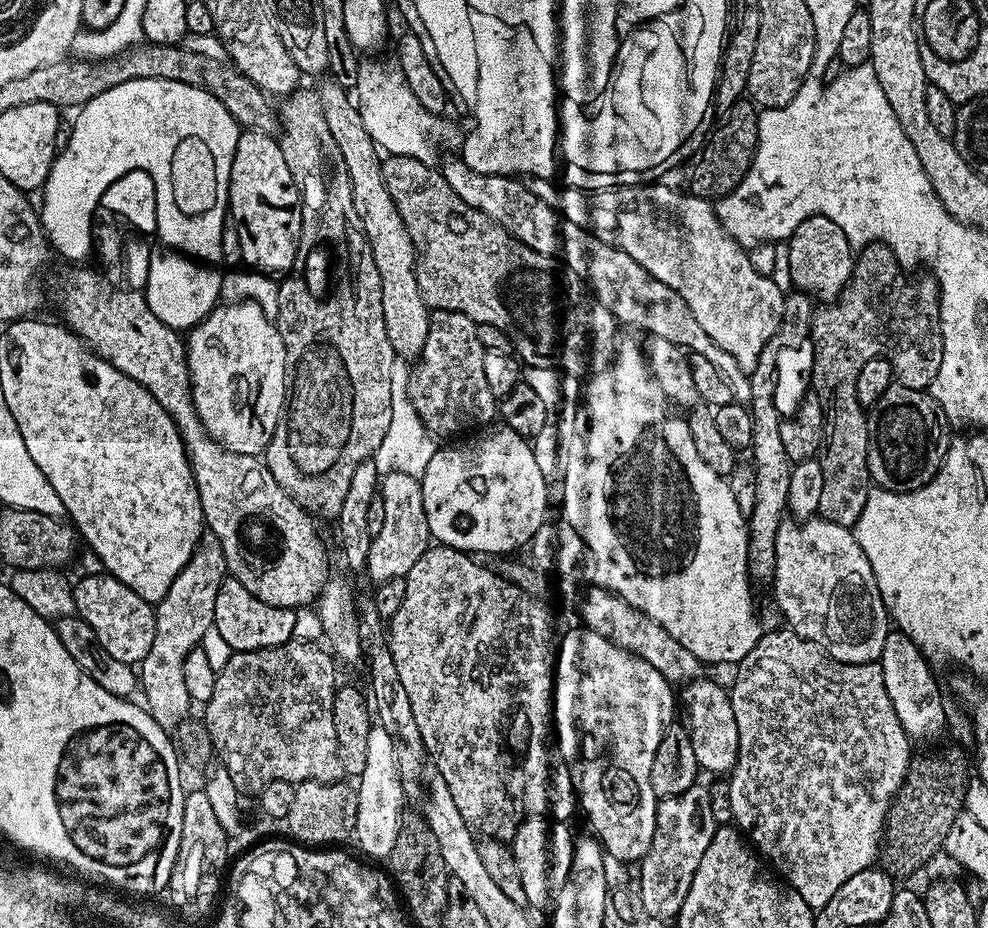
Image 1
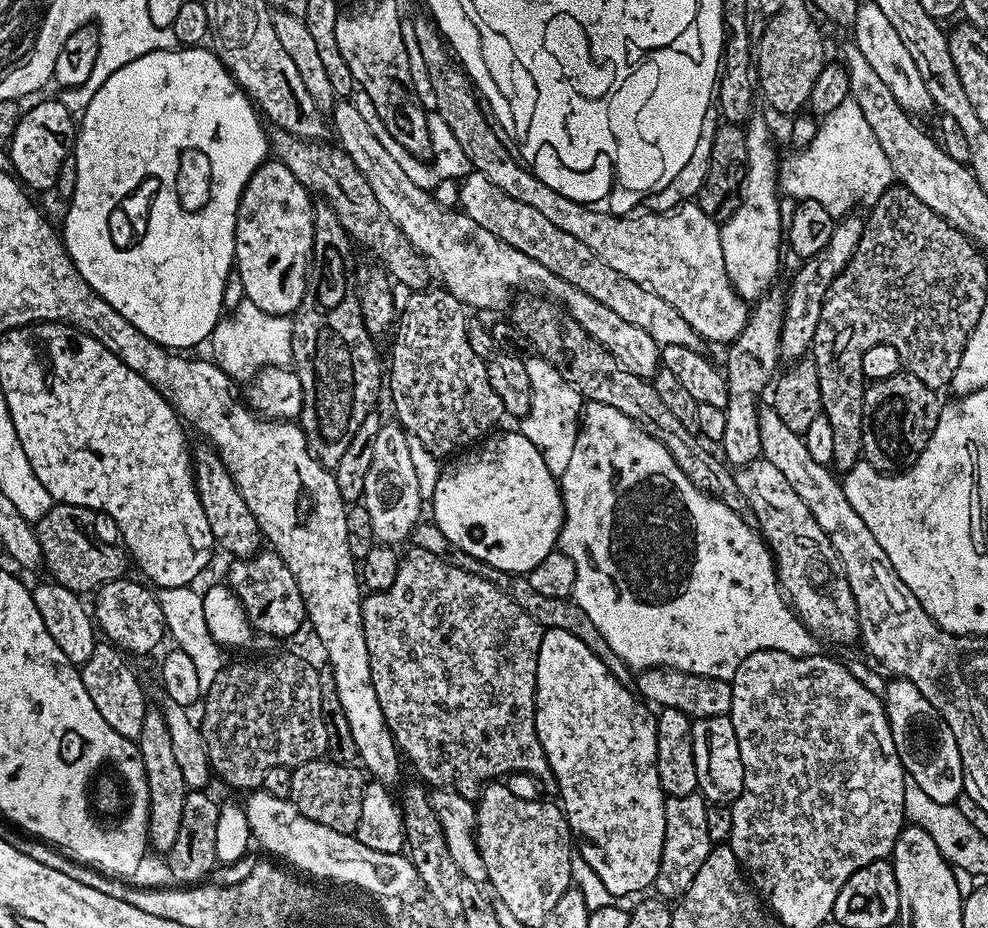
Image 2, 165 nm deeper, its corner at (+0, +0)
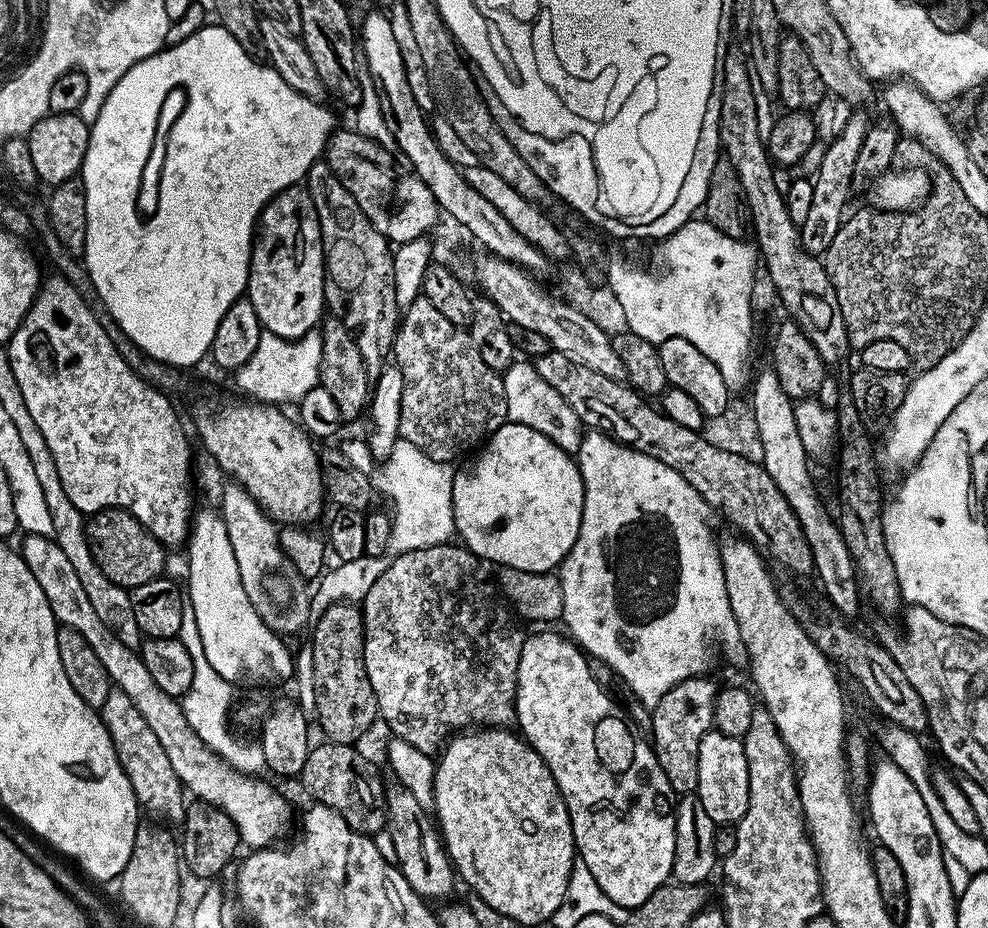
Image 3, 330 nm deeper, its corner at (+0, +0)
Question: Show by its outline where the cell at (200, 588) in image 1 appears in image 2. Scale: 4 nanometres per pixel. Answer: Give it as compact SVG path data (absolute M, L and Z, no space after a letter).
M149 710L142 722L142 734L138 741L140 757L146 770L150 790L150 810L148 811L148 843L160 854L166 854L178 838L178 826L182 826L182 806L186 795L186 785L182 778L182 766L174 758L174 746L170 744L170 730L159 710Z

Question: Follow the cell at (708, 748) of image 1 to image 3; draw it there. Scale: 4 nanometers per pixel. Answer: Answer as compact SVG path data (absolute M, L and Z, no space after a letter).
M715 730L704 735L698 746L698 786L695 795L700 797L706 814L710 814L717 826L739 824L748 809L748 767L743 739Z

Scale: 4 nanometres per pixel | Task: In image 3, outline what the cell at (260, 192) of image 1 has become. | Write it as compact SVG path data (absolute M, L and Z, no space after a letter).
M293 186L285 192L279 192L260 212L256 234L252 237L246 298L254 306L254 314L258 314L261 329L287 340L297 340L299 336L305 336L321 323L326 312L323 240L319 232L318 213L308 189L304 186Z

